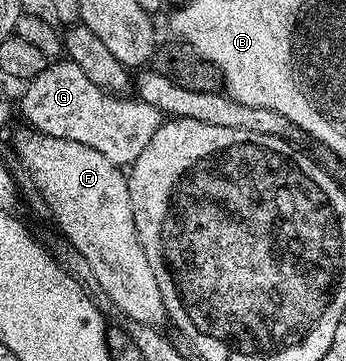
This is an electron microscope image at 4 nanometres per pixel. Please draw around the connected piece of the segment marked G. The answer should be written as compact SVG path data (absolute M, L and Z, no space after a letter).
M70 60L53 61L42 73L34 76L27 83L24 95L18 98L18 114L29 122L31 129L37 134L45 134L47 138L74 140L78 144L86 144L86 148L94 148L94 152L102 152L106 160L121 168L131 167L138 156L142 156L142 148L150 144L150 136L158 132L162 115L158 108L150 108L150 104L137 100L132 96L117 96L103 90L98 84L86 80L86 72L78 68Z

